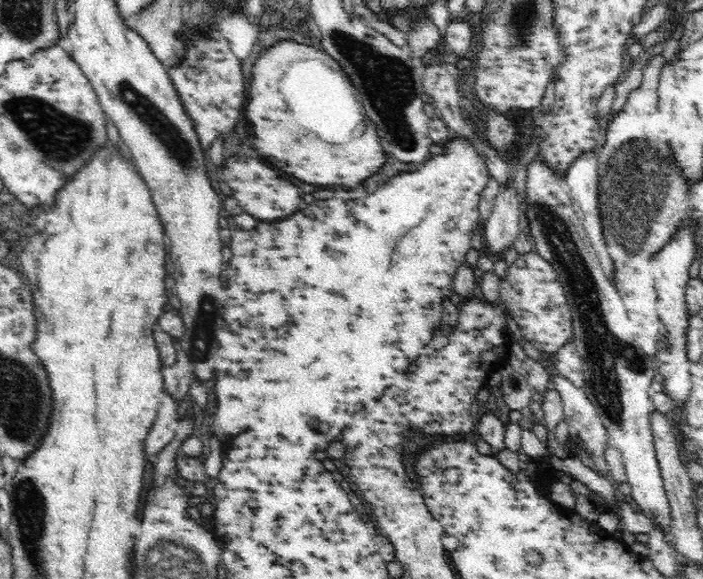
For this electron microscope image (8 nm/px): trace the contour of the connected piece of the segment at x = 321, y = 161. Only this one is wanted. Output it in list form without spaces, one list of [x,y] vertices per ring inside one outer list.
[[[280,40],[272,44],[256,58],[248,88],[246,118],[254,130],[254,148],[264,158],[274,162],[276,168],[306,184],[344,184],[345,187],[359,185],[383,166],[386,152],[379,141],[374,123],[365,115],[362,104],[356,100],[360,94],[354,88],[339,62],[322,50],[308,44],[298,44],[294,40]]]

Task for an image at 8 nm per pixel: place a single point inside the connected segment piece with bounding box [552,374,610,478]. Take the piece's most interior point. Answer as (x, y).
(579, 413)

